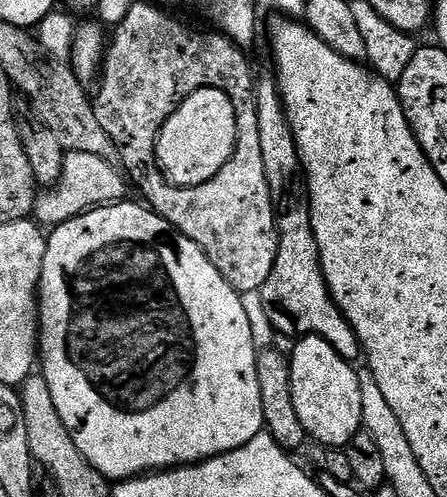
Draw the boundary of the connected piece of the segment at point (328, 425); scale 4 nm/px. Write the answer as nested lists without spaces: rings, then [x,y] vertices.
[[[302,336],[293,344],[296,345],[290,351],[290,382],[298,419],[305,433],[311,439],[313,436],[318,443],[325,444],[325,449],[343,449],[361,432],[364,423],[360,373],[349,361],[341,358],[330,342],[320,336]]]

